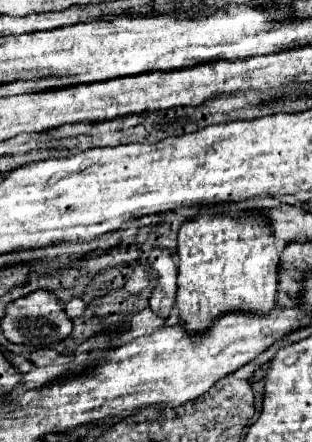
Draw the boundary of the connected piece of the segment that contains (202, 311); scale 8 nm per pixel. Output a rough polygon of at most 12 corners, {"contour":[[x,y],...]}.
{"contour":[[203,208],[179,230],[177,312],[199,336],[275,306],[259,214]]}

